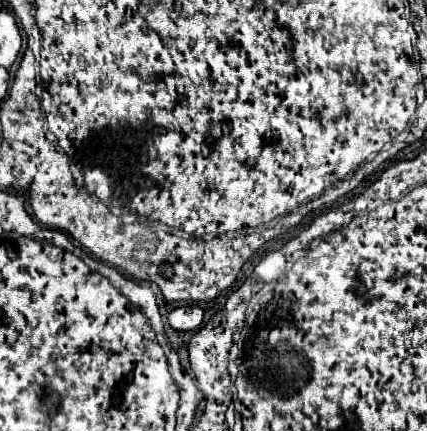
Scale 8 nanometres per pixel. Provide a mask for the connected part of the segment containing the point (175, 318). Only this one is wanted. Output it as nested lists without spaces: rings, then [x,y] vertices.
[[[196,304],[180,306],[168,314],[170,326],[178,332],[194,332],[196,328],[200,328],[202,320],[204,320],[204,312]]]

